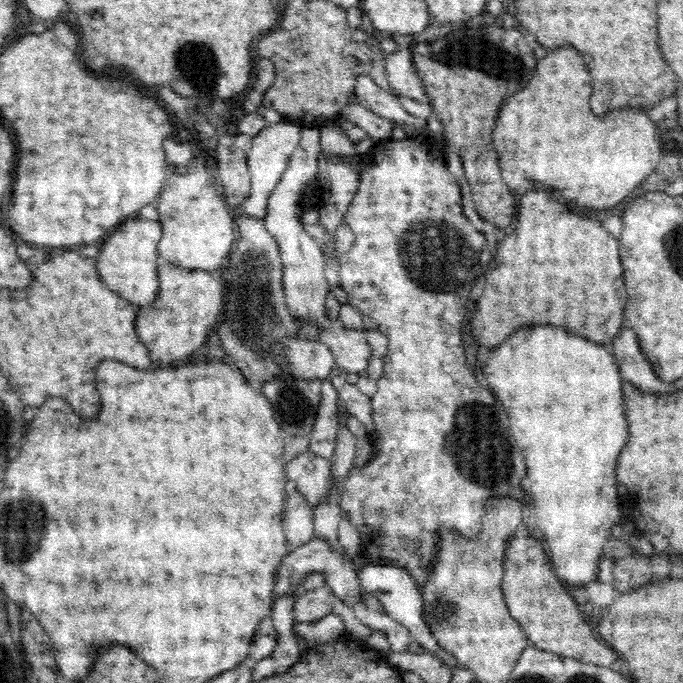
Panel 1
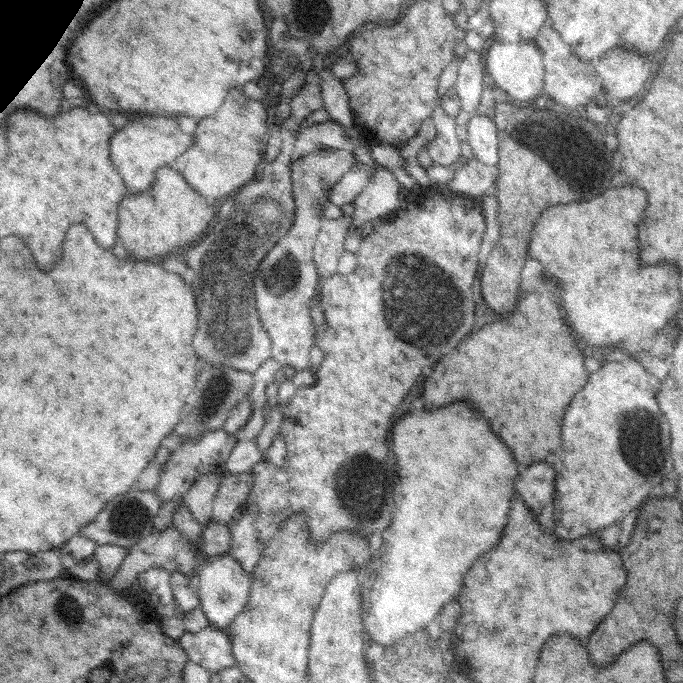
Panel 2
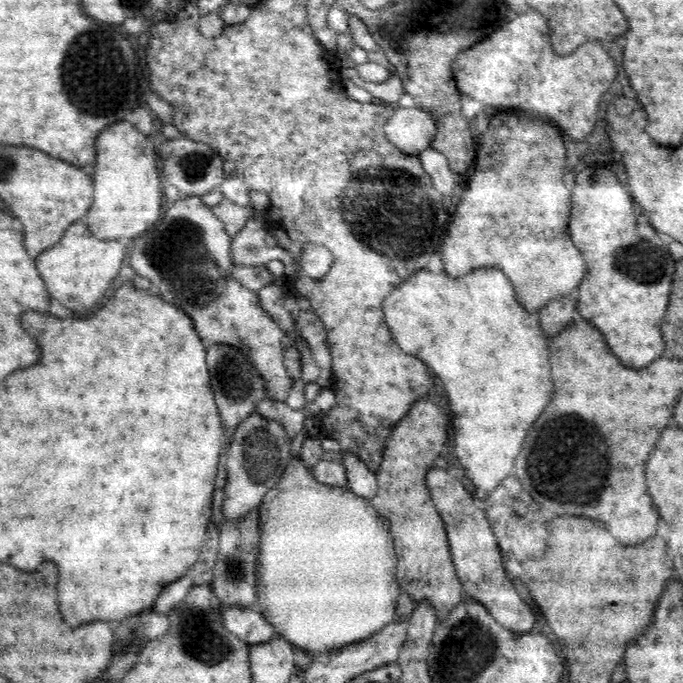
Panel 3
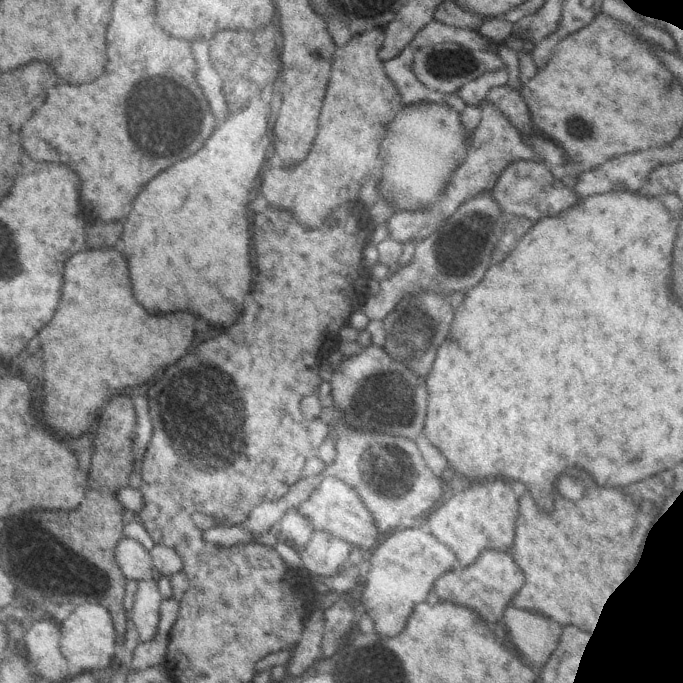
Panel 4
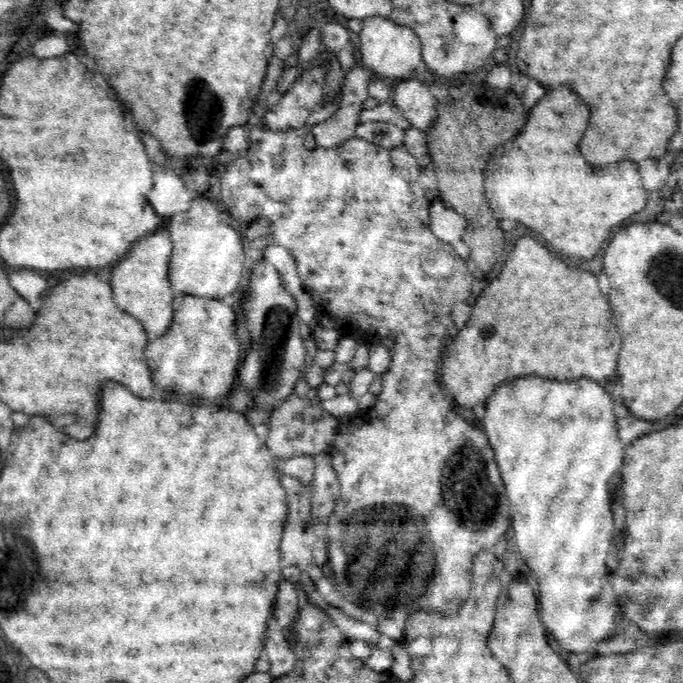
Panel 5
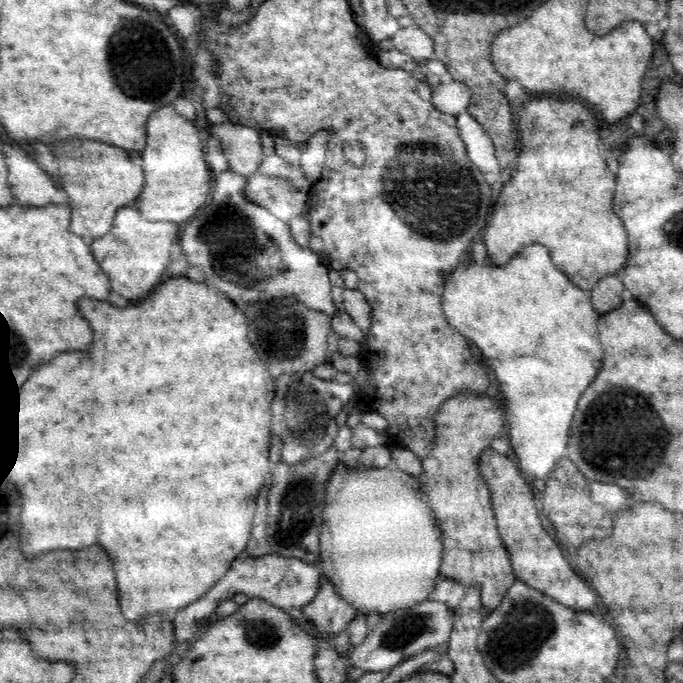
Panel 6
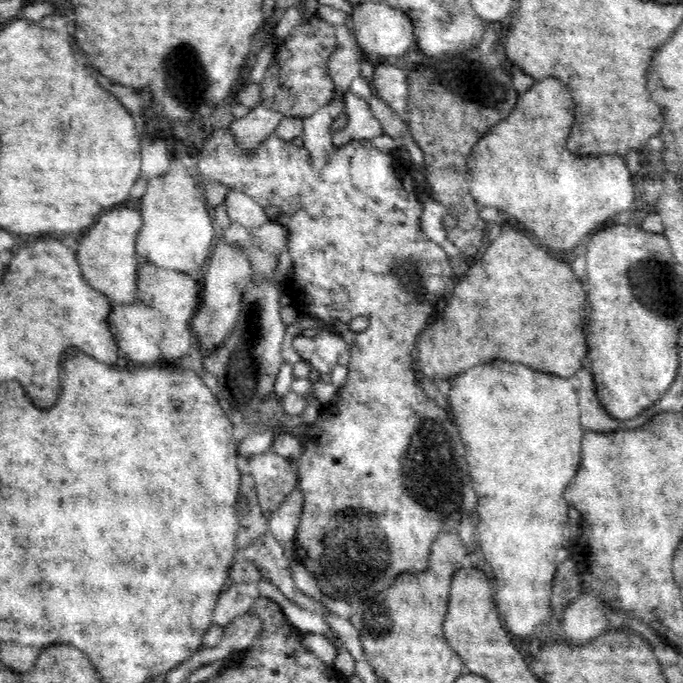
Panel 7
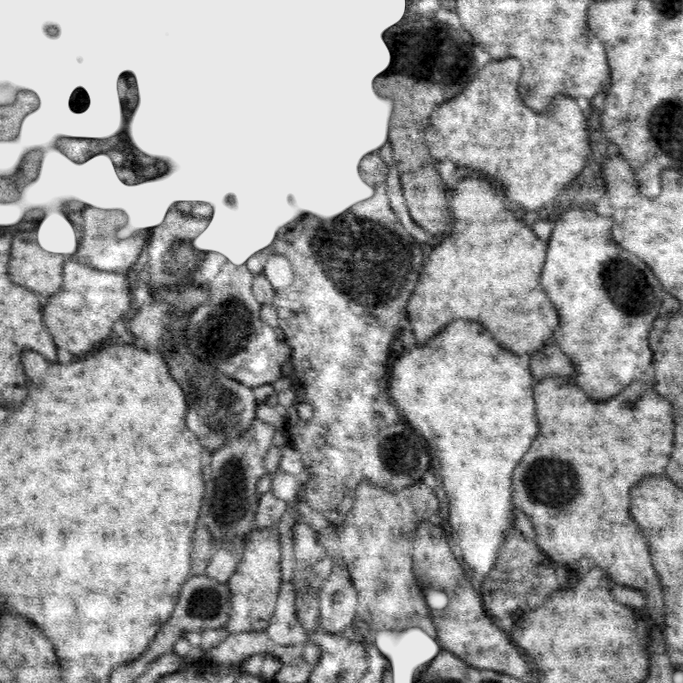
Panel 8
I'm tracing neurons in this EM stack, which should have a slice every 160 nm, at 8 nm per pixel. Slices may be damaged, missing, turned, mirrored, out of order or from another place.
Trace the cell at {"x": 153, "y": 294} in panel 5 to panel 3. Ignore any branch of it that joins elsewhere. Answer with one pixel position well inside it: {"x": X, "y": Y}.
{"x": 46, "y": 196}

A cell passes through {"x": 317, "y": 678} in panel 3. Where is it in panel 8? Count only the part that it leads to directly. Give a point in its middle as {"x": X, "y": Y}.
{"x": 342, "y": 663}

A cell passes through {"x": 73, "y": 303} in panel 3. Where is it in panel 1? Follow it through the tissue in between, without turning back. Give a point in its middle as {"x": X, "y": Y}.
{"x": 190, "y": 302}

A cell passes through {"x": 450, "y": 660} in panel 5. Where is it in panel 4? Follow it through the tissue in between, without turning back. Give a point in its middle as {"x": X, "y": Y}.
{"x": 360, "y": 100}

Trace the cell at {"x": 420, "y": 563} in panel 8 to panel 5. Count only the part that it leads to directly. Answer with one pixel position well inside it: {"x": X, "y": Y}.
{"x": 519, "y": 640}

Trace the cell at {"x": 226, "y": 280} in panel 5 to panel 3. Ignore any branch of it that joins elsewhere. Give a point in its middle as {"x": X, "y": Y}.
{"x": 127, "y": 193}

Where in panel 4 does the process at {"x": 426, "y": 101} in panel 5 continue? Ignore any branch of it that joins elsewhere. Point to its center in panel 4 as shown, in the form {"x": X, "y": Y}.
{"x": 134, "y": 561}

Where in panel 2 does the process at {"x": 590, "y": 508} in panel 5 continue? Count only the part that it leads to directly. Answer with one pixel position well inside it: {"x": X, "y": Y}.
{"x": 457, "y": 478}

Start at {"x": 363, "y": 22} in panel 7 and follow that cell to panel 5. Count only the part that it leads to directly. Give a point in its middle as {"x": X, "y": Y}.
{"x": 387, "y": 50}

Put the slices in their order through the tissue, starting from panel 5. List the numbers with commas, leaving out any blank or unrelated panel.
5, 7, 1, 2, 8, 4, 6, 3

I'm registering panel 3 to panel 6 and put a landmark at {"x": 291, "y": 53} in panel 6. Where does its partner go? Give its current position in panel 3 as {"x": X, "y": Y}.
{"x": 251, "y": 82}

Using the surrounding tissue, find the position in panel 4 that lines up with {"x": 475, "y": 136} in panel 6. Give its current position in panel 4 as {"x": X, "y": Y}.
{"x": 129, "y": 455}

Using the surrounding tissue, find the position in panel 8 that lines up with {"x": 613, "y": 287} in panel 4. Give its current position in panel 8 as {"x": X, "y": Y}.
{"x": 76, "y": 565}

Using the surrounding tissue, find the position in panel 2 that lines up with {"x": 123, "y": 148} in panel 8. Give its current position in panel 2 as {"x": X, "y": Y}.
{"x": 267, "y": 77}

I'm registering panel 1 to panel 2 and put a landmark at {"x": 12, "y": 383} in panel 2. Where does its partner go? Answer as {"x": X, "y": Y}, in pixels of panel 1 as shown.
{"x": 120, "y": 518}

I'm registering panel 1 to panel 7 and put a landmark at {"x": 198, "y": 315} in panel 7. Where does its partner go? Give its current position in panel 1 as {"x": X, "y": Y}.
{"x": 237, "y": 326}

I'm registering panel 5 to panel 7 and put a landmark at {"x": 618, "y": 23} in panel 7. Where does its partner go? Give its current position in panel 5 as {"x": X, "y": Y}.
{"x": 625, "y": 12}

